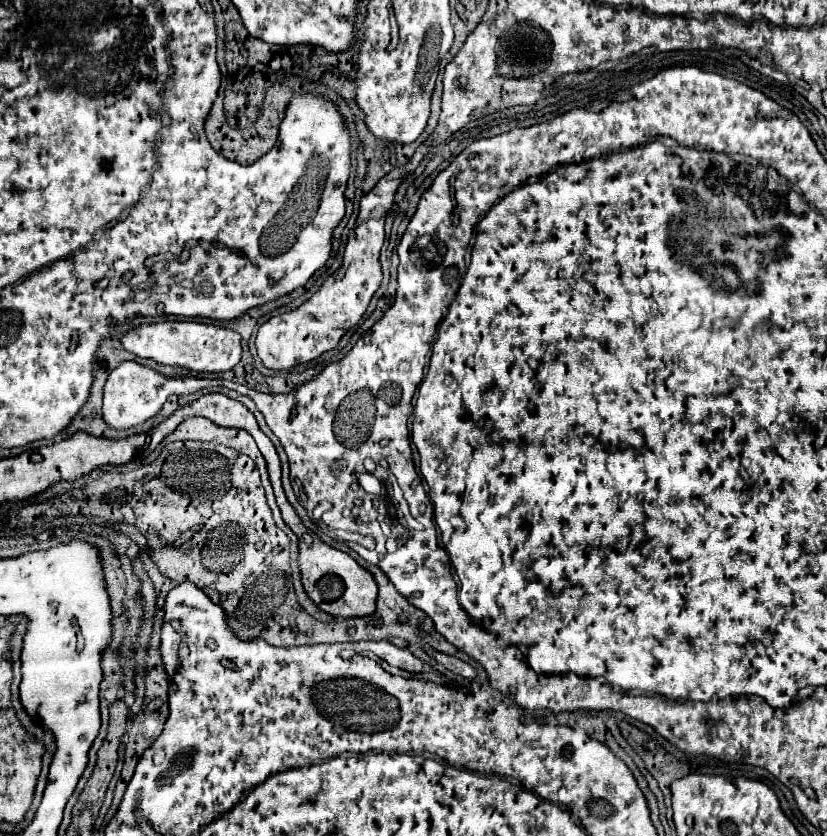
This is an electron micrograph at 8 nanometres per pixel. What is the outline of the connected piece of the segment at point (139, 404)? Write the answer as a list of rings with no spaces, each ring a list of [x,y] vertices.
[[[122,362],[110,376],[104,386],[104,406],[102,406],[102,416],[104,422],[116,430],[128,430],[134,428],[152,416],[156,416],[166,398],[172,394],[172,380],[138,364],[138,362]]]

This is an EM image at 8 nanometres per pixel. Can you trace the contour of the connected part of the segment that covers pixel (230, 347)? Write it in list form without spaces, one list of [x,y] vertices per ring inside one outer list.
[[[194,320],[142,324],[128,332],[122,338],[122,344],[128,352],[136,354],[138,358],[150,358],[158,364],[180,366],[192,372],[226,372],[232,370],[242,356],[240,336],[236,332]]]

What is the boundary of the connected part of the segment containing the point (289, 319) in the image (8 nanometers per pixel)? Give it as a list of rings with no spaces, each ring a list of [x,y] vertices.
[[[408,162],[402,168],[392,170],[386,178],[382,178],[376,188],[372,188],[360,202],[360,214],[356,220],[354,238],[346,242],[346,252],[342,260],[342,268],[338,270],[334,282],[320,286],[320,290],[298,310],[288,314],[272,316],[264,322],[256,334],[256,348],[262,364],[272,370],[290,370],[294,364],[304,364],[320,354],[338,346],[340,338],[364,316],[374,292],[382,282],[380,270],[380,248],[384,244],[384,218],[390,206],[394,204],[394,194],[400,182],[416,170],[418,164]]]

